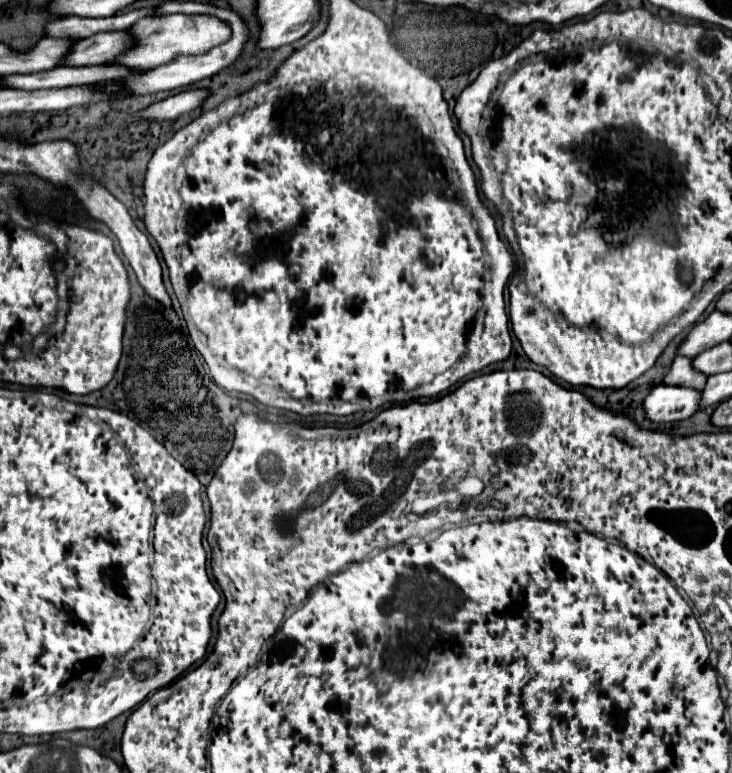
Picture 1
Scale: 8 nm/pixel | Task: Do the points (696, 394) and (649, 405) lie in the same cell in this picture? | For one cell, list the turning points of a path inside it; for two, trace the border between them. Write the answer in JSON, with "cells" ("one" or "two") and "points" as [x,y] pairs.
{"cells":"one","points":[[673,394]]}

